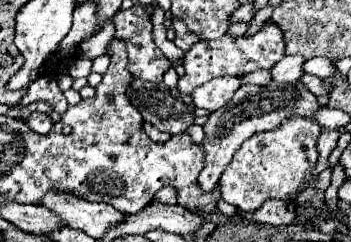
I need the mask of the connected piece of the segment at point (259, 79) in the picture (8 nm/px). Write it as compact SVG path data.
M262 69L262 71L254 71L254 73L248 73L248 75L242 75L240 77L242 83L258 83L258 85L266 85L272 81L272 75L268 69Z

